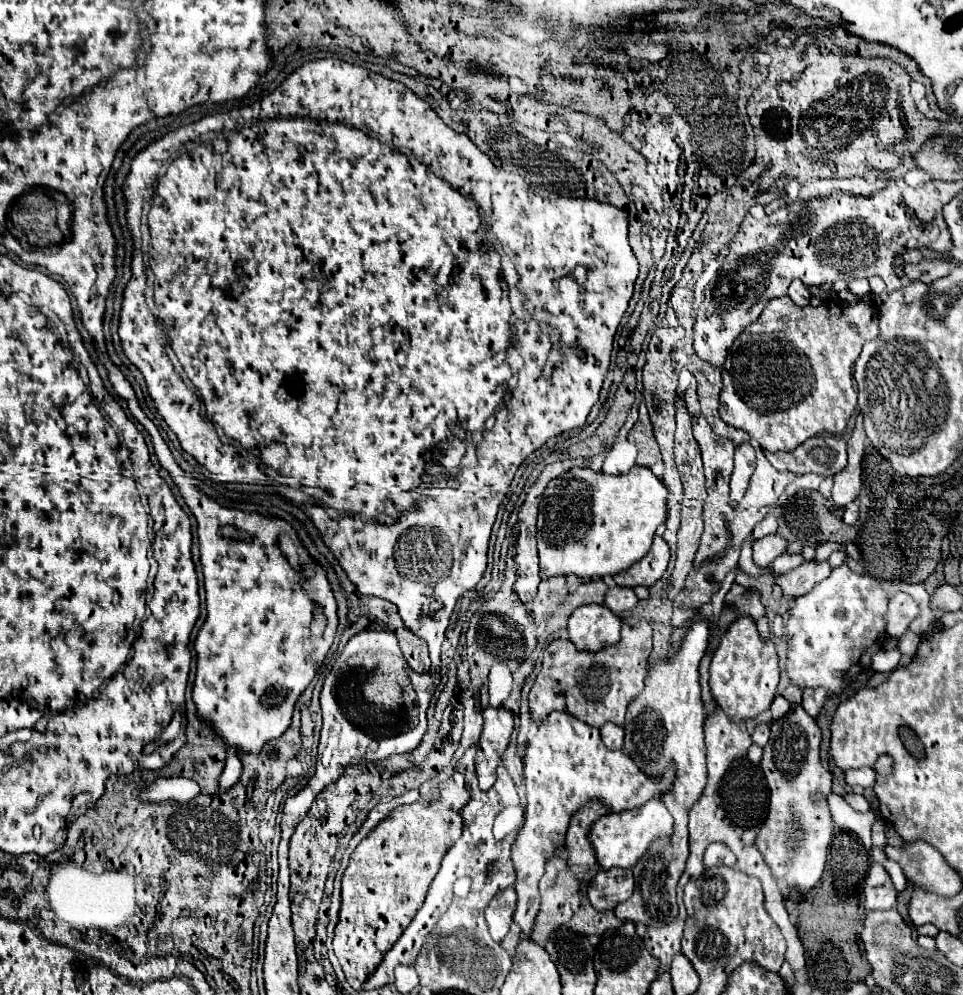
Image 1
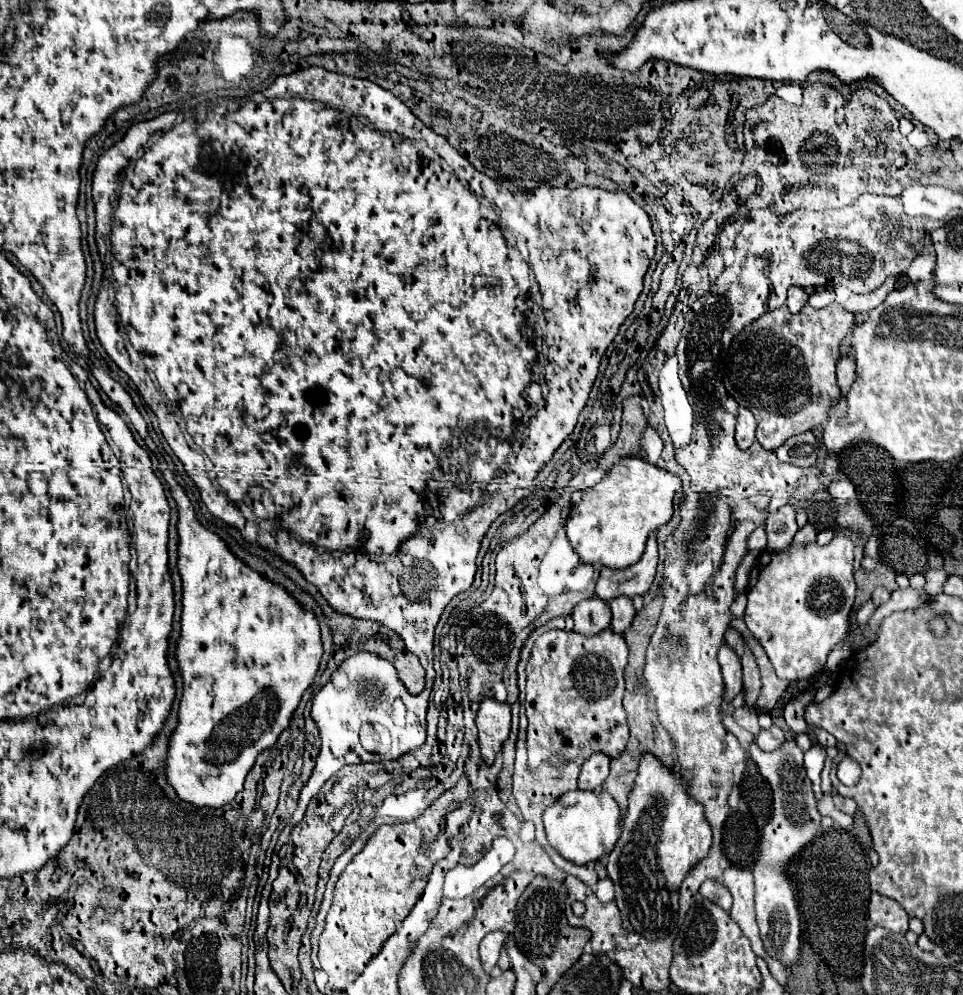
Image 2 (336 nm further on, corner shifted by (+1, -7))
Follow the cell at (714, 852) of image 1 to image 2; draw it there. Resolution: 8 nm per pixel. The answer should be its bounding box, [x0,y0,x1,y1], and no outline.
[700,881,732,911]

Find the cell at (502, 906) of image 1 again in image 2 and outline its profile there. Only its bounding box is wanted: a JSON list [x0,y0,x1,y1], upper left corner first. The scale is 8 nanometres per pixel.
[480,931,506,975]

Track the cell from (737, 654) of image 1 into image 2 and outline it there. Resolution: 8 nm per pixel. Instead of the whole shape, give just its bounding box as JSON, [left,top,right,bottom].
[718,645,742,701]

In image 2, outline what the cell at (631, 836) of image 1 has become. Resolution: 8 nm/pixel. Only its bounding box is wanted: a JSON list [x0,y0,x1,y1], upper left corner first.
[542,791,620,865]

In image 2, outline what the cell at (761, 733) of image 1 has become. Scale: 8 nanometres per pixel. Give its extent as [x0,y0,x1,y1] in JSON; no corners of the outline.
[756,725,784,751]

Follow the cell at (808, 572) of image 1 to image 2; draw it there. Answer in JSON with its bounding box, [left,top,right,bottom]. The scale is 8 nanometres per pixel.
[744,535,856,681]

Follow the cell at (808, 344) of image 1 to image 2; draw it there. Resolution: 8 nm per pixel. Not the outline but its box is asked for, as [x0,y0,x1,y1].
[724,303,854,451]

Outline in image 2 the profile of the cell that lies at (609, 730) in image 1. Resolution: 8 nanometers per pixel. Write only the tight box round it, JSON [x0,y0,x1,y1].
[578,755,610,791]

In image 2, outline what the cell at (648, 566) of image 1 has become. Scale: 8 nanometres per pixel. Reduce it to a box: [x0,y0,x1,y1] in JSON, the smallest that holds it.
[596,533,658,601]

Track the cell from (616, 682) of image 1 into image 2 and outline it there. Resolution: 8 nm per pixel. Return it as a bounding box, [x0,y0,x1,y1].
[526,629,628,771]

